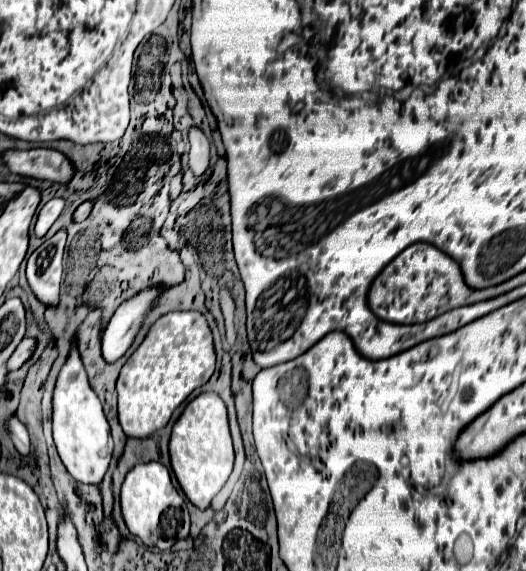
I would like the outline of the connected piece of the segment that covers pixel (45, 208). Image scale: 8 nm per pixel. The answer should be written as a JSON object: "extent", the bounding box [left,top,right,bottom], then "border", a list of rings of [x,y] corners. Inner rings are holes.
{"extent":[34,198,64,236],"border":[[[52,198],[46,204],[42,204],[36,212],[36,226],[34,226],[34,234],[36,236],[44,236],[48,232],[48,228],[56,222],[56,218],[60,216],[64,208],[64,200],[62,198]]]}

